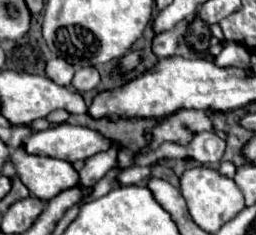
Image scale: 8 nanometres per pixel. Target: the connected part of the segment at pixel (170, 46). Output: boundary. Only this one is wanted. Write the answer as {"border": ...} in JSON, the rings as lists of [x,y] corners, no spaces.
{"border":[[[187,20],[181,22],[181,24],[177,24],[171,32],[159,32],[159,34],[153,36],[153,40],[151,40],[151,50],[153,50],[153,54],[155,54],[157,58],[165,58],[165,56],[175,54],[175,50],[177,50],[177,40],[181,40],[181,36],[185,34],[185,24],[187,24]]]}

